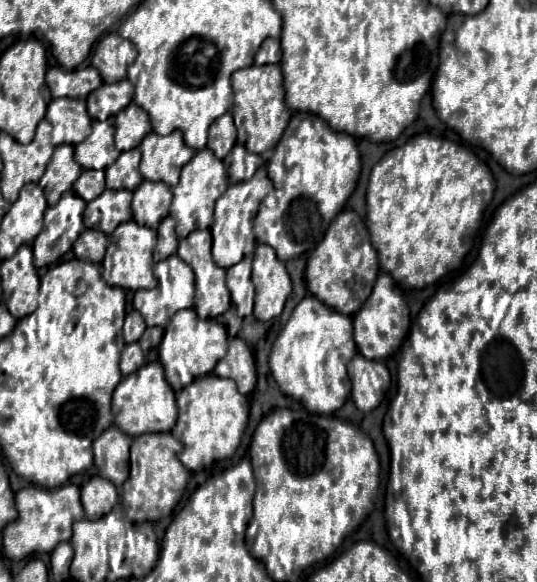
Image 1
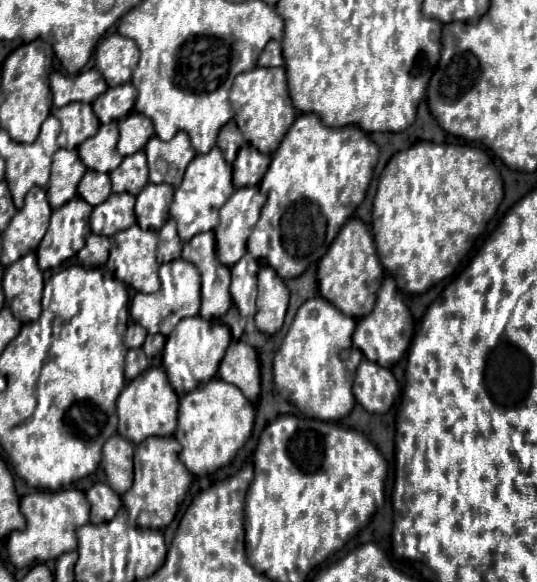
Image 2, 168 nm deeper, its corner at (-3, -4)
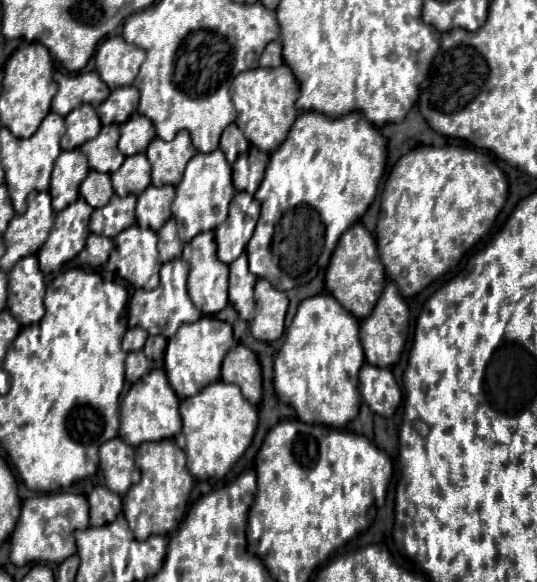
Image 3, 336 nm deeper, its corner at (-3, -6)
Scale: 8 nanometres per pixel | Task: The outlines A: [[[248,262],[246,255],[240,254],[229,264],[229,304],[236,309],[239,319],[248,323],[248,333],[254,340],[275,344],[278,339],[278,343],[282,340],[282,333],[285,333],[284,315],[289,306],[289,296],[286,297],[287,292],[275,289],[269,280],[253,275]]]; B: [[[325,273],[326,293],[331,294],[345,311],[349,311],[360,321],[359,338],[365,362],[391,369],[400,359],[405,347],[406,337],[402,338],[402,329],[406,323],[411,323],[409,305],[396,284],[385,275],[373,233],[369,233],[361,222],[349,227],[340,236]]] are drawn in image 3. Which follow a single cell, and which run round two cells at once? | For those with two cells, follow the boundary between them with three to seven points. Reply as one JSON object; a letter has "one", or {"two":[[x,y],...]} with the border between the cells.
{"A":{"two":[[259,278],[255,282],[253,291],[254,313],[248,323]]},"B":{"two":[[388,279],[384,283],[382,292],[370,314],[360,321]]}}

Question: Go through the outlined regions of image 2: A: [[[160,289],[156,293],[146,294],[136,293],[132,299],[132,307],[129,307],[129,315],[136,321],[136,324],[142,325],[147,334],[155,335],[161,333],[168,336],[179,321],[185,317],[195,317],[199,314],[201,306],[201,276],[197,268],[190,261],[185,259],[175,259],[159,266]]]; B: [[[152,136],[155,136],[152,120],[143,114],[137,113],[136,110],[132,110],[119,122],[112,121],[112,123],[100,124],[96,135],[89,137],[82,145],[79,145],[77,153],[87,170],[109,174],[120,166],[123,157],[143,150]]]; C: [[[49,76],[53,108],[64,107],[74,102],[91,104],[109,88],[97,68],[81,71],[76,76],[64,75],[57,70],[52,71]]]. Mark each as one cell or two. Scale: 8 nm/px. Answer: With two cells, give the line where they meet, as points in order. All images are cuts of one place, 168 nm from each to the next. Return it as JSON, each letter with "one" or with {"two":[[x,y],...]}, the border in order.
{"A":"one","B":{"two":[[118,122],[116,124],[118,130],[116,150],[123,156]]},"C":"one"}

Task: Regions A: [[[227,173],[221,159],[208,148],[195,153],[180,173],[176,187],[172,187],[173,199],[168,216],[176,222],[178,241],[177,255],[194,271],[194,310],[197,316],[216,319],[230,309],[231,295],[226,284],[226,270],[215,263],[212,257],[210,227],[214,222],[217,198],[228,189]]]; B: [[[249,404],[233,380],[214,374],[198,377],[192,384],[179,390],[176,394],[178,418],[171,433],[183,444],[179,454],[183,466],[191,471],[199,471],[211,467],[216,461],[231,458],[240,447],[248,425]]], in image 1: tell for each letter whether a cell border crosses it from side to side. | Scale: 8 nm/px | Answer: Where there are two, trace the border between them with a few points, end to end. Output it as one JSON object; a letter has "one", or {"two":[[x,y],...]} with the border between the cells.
{"A":{"two":[[209,229],[195,228],[186,236],[180,238]]},"B":"one"}

